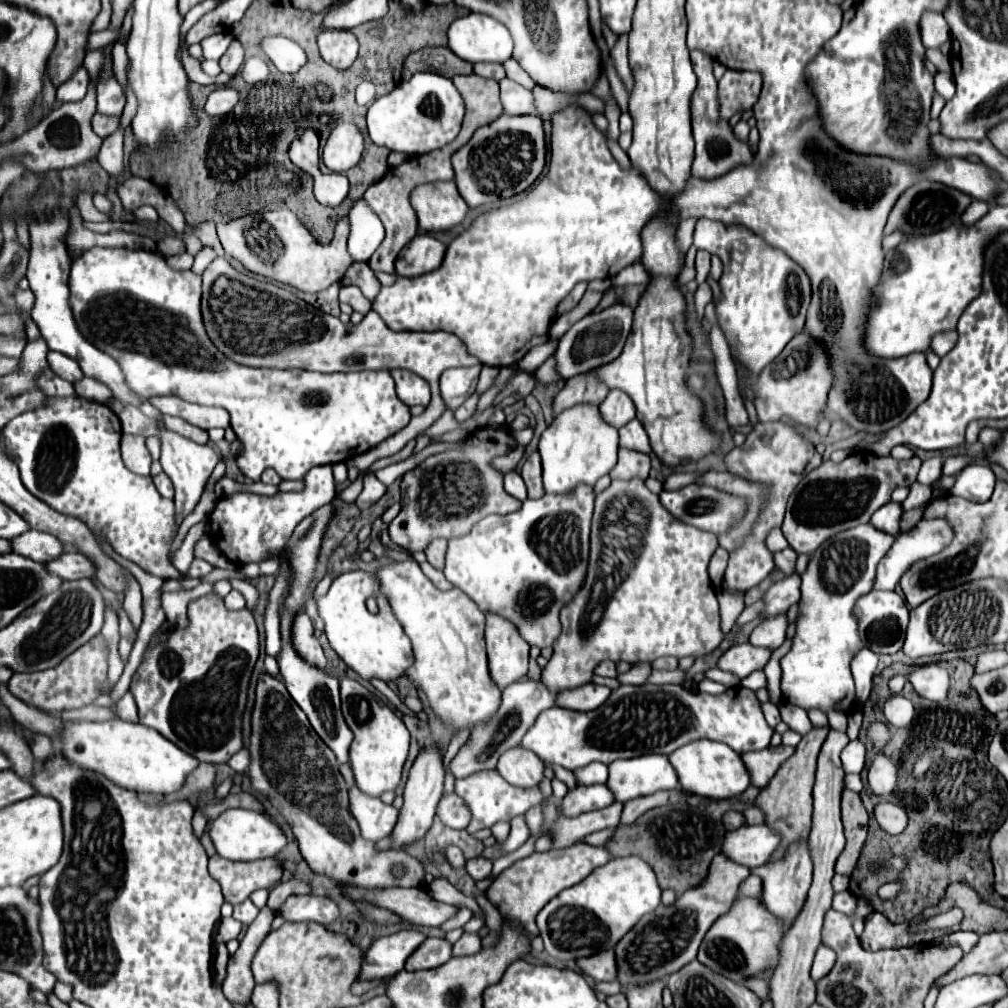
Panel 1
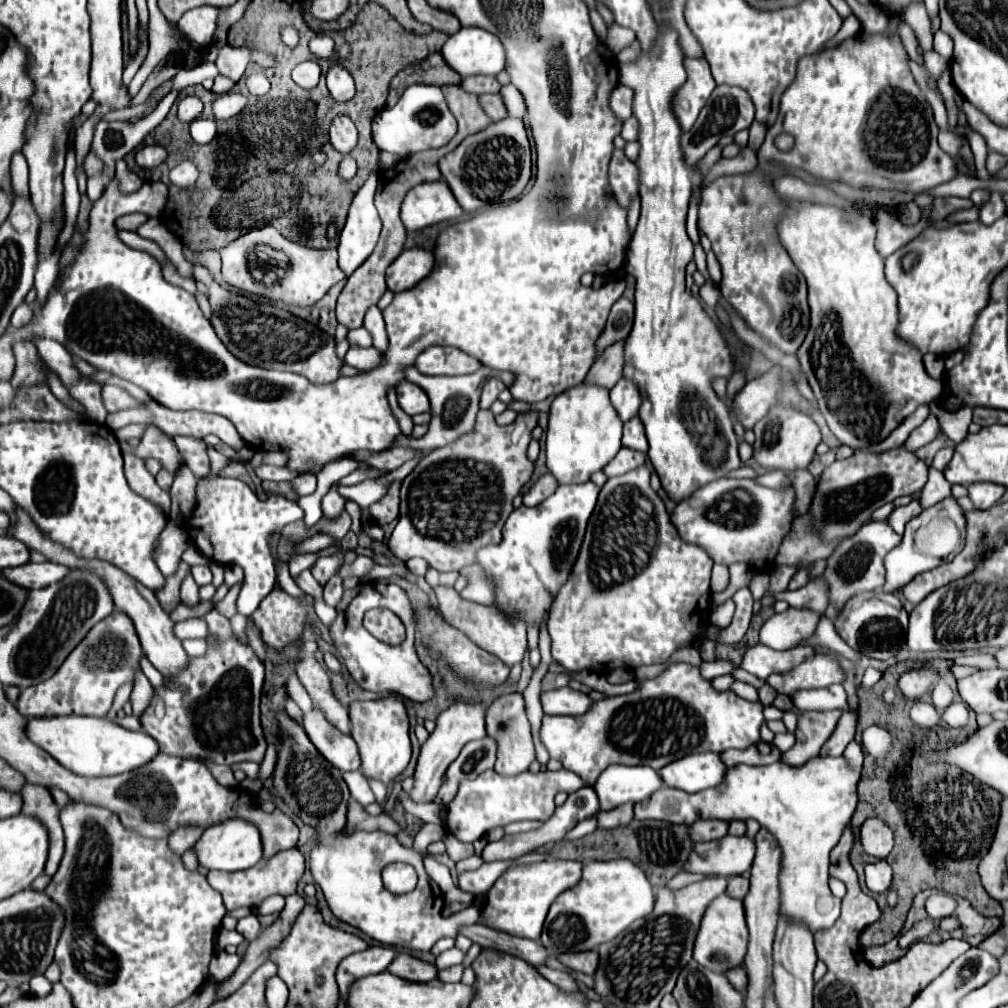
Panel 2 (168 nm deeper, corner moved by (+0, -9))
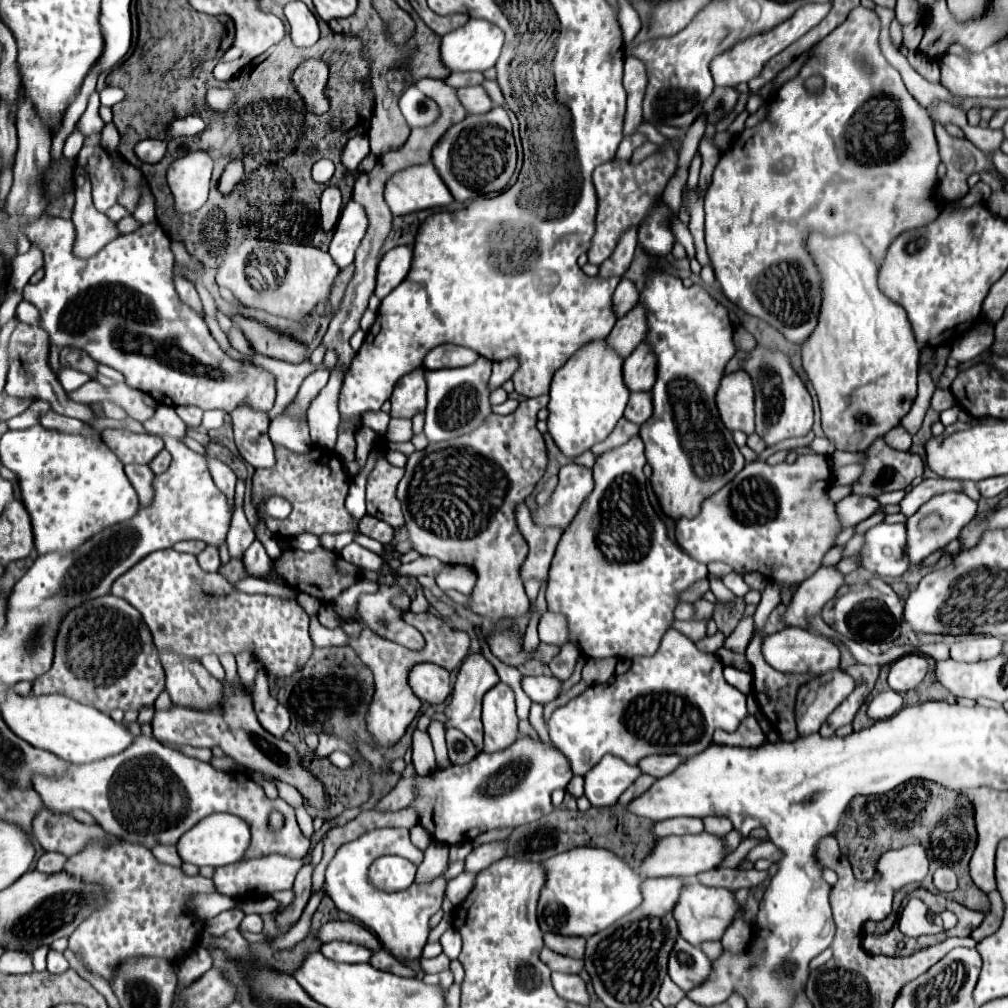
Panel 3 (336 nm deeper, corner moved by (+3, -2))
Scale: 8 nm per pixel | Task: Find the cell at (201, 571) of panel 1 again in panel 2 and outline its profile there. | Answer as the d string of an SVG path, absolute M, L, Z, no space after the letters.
M194 566L192 568L192 576L194 576L198 586L204 586L204 584L212 582L212 572L210 572L208 566Z

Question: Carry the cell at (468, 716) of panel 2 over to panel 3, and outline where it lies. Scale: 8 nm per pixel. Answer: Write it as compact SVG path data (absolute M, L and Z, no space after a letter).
M473 653L469 657L465 657L465 661L461 663L459 671L457 671L457 679L455 679L455 687L453 687L453 695L449 701L449 707L445 709L449 721L447 727L457 727L461 729L469 739L473 739L475 747L479 747L483 751L483 725L481 725L481 699L483 695L499 683L499 675L495 671L495 667L481 655L481 653Z

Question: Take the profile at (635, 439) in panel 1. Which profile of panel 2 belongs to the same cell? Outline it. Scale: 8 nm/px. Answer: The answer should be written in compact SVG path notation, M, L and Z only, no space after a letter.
M632 418L624 424L624 436L622 436L622 446L630 450L638 450L642 454L648 452L648 442L644 436L644 426L638 418Z

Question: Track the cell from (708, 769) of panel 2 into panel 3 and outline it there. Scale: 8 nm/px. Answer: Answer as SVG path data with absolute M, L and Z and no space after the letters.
M649 755L647 759L641 759L637 763L637 767L641 767L643 773L649 773L653 777L665 777L669 775L679 763L683 761L683 757L679 755Z

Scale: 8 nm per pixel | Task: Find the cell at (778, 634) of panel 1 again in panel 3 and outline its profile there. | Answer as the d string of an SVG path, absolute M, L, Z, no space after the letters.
M835 565L819 567L811 577L807 577L799 585L783 621L795 627L807 627L807 617L819 613L823 605L835 597L837 589L843 583L845 575Z

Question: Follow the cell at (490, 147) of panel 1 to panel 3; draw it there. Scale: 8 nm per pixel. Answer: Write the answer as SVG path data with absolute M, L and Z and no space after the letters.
M495 107L483 115L467 115L463 123L455 123L433 147L433 165L447 183L455 201L471 201L479 195L499 193L507 187L517 163L517 149L511 133L511 121L503 107Z

